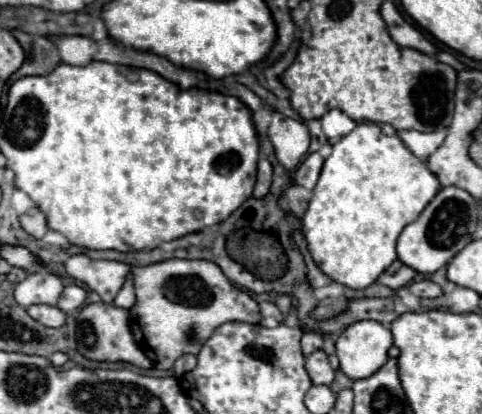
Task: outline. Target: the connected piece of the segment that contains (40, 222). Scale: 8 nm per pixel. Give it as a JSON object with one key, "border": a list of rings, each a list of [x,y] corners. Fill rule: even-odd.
{"border":[[[32,211],[32,215],[22,215],[20,217],[20,225],[26,233],[30,233],[32,237],[40,239],[46,231],[48,231],[48,225],[46,225],[46,217],[42,211]]]}

